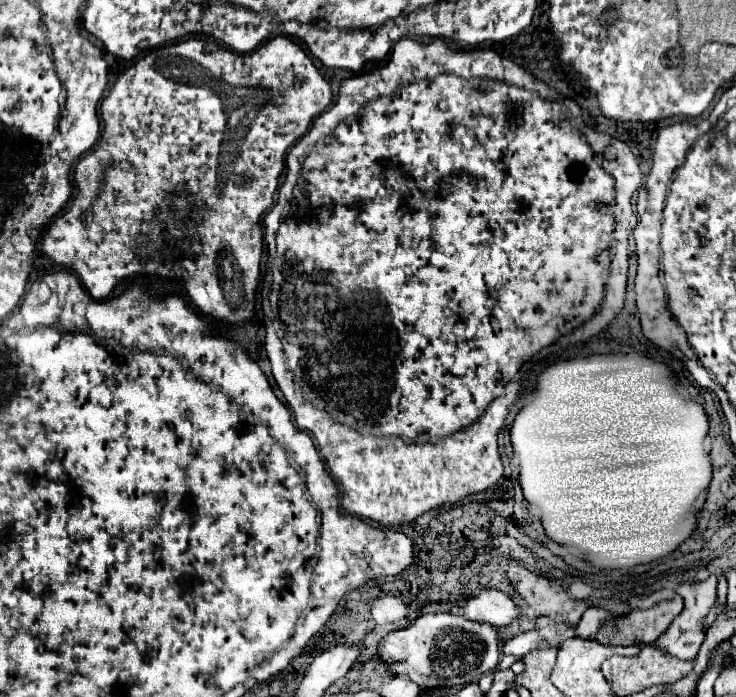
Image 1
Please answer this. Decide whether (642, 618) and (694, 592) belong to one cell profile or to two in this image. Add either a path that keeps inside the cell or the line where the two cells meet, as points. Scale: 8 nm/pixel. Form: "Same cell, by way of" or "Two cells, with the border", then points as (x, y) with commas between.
Two cells, with the border (653, 642), (656, 642), (663, 636), (668, 627), (683, 611), (684, 600), (681, 595), (675, 593)

